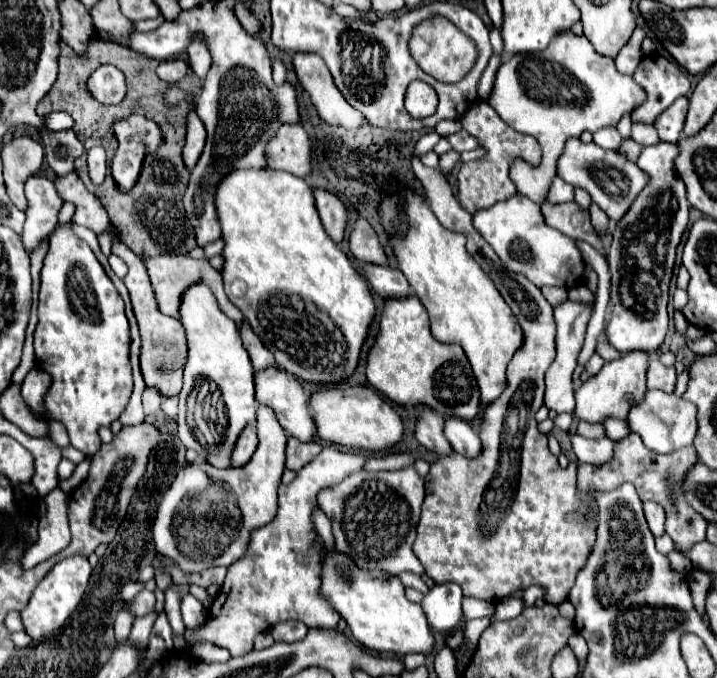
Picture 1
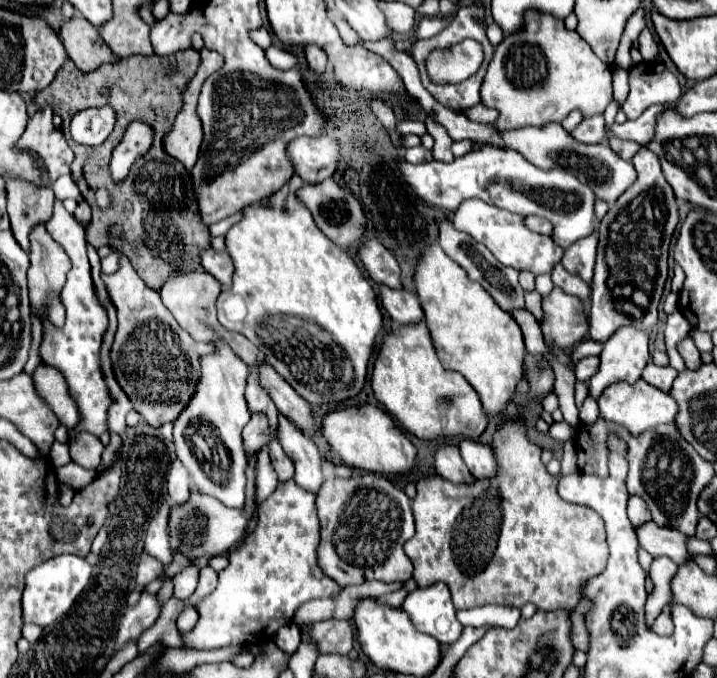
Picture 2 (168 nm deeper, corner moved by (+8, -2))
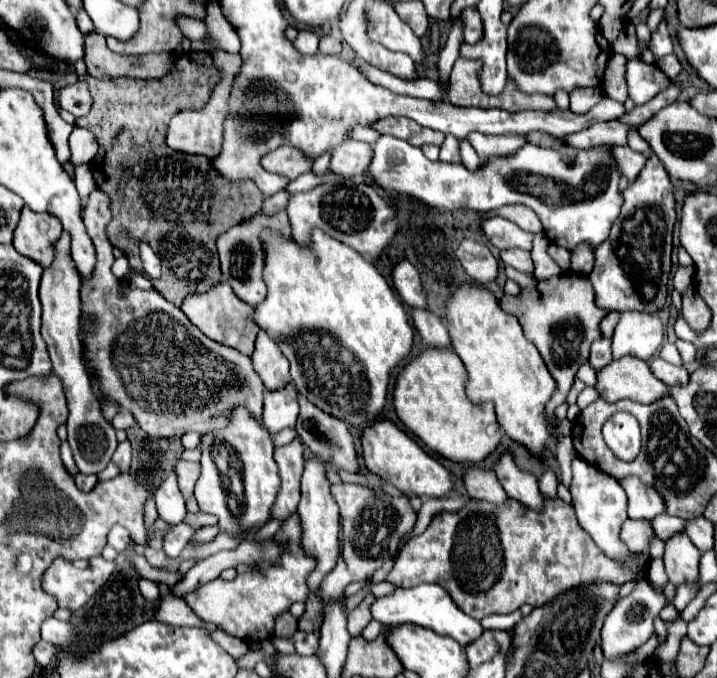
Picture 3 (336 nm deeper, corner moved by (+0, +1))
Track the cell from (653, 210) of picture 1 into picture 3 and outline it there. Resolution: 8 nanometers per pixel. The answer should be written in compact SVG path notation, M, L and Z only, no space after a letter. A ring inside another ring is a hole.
M649 156L649 162L641 170L641 174L631 182L631 186L623 192L625 204L617 222L611 228L609 238L595 250L595 268L589 274L589 280L595 288L595 302L599 308L607 310L639 310L639 312L657 312L663 308L667 298L667 280L671 272L671 234L675 224L675 198L673 186L667 170L659 162L657 156Z

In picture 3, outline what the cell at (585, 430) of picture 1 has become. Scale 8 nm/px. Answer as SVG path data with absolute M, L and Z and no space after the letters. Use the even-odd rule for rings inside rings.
M588 362L581 364L576 376L582 380L587 386L595 386L597 382L596 371L592 369Z

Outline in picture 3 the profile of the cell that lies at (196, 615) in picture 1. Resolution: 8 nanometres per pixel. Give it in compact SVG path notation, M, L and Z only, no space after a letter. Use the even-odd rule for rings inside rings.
M171 470L171 474L161 482L161 486L155 492L155 500L157 500L157 512L159 512L161 520L165 520L169 524L177 524L185 518L185 514L187 514L185 500L179 490L179 484L177 484L175 470Z

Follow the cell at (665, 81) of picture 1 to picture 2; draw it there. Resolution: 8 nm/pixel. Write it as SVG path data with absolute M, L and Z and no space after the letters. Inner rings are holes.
M643 61L629 69L629 97L623 103L627 119L637 119L649 105L675 105L681 97L679 79L661 61Z

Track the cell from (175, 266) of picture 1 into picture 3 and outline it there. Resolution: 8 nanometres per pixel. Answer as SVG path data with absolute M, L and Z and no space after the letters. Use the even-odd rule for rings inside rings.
M221 282L219 286L213 286L209 292L205 294L191 294L185 298L185 302L181 304L181 310L185 312L185 316L207 336L217 340L219 344L231 346L247 356L253 354L253 344L259 332L259 326L253 322L253 306L241 302L229 284Z

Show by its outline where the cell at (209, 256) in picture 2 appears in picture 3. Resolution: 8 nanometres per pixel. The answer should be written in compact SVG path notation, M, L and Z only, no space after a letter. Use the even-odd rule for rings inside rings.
M279 210L271 216L267 214L257 214L251 220L245 220L237 226L231 226L225 234L221 234L217 238L217 252L219 252L219 260L221 260L221 272L223 272L223 280L229 282L229 286L233 288L233 292L247 304L259 304L265 300L267 288L263 282L263 266L265 266L265 248L261 242L261 232L263 230L273 230L279 232L281 236L291 240L291 226L289 226L289 218L285 214L285 210Z

